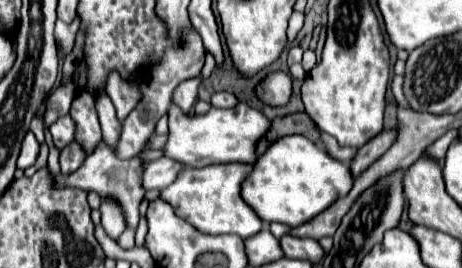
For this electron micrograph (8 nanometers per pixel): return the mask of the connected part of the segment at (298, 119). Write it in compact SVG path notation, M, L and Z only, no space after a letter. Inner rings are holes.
M290 114L290 116L284 116L284 118L274 118L272 120L272 128L270 128L270 134L266 134L266 138L262 138L258 142L258 150L260 154L266 152L268 144L276 142L278 138L284 138L284 136L292 136L292 134L300 134L300 136L306 136L308 140L320 144L320 130L318 126L312 122L312 118L308 114Z

